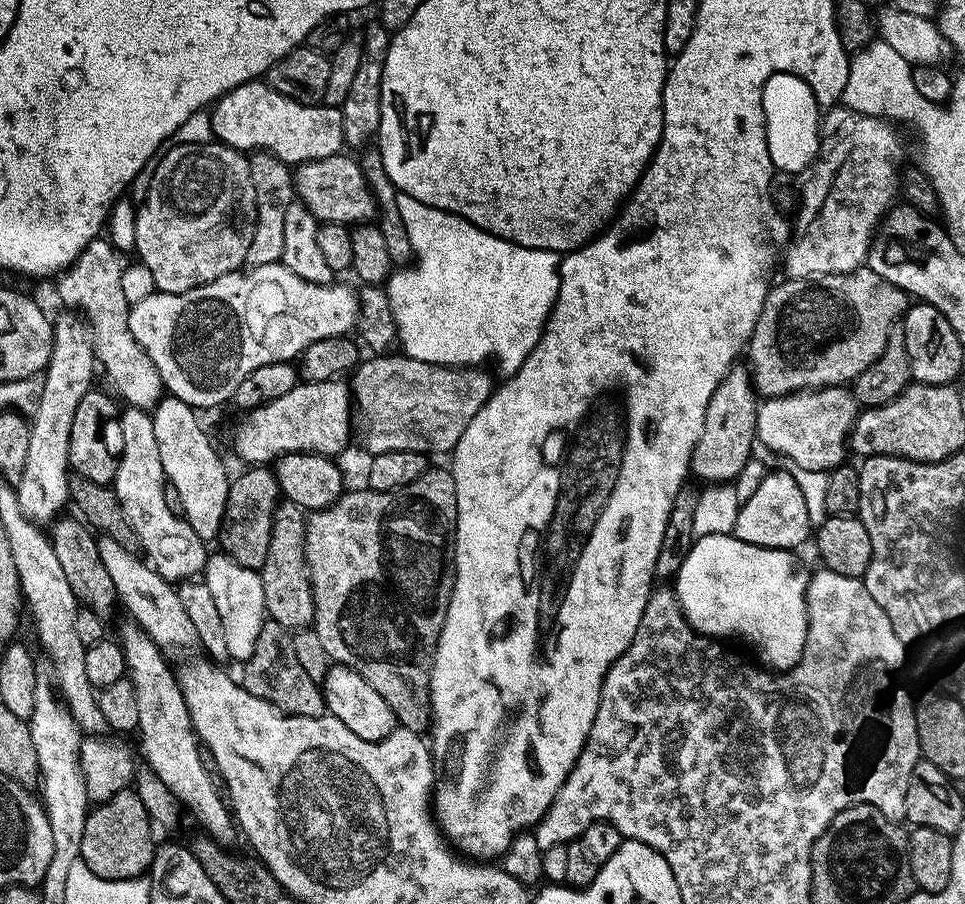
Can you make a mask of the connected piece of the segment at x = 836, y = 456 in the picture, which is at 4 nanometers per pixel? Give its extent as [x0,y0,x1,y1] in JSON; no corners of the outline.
[756,386,858,472]

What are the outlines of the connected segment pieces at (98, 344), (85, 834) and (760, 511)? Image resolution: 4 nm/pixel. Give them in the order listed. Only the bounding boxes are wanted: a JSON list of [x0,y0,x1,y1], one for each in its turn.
[[60,238,150,409],[80,786,158,880],[734,470,814,550]]

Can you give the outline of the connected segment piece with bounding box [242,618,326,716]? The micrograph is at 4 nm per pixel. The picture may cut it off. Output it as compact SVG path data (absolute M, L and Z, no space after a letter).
M271 618L265 619L262 634L258 634L258 642L254 646L254 654L243 661L244 680L242 687L250 694L270 702L276 708L281 708L289 716L323 716L324 693L321 685L298 662L298 654L294 654L292 632Z

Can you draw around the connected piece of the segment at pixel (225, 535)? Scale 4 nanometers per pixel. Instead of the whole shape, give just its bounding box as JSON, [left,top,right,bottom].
[218,466,281,570]

